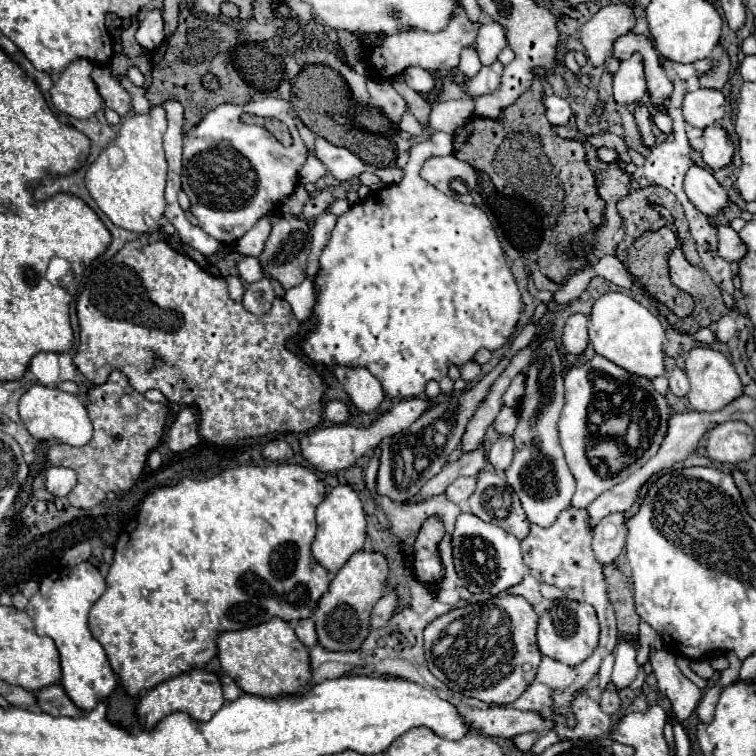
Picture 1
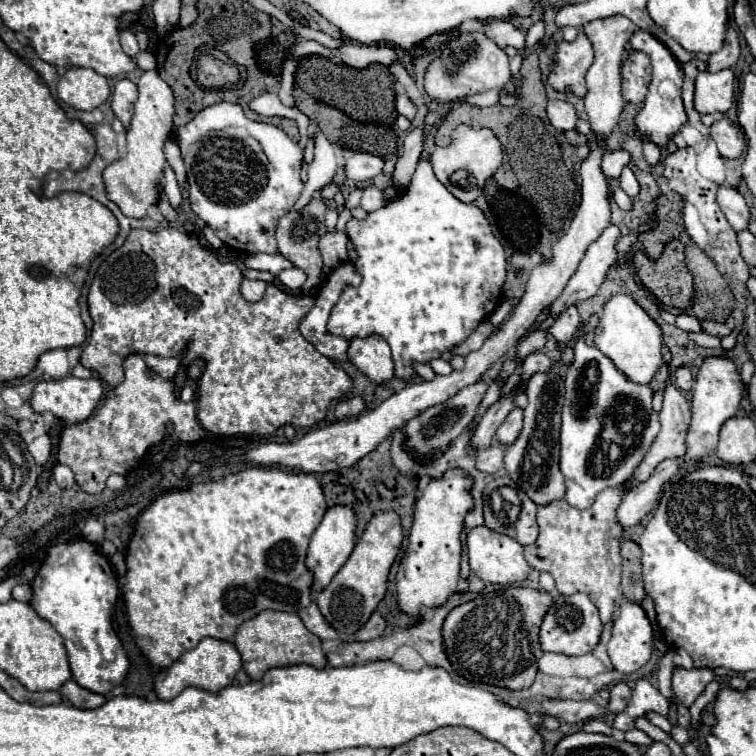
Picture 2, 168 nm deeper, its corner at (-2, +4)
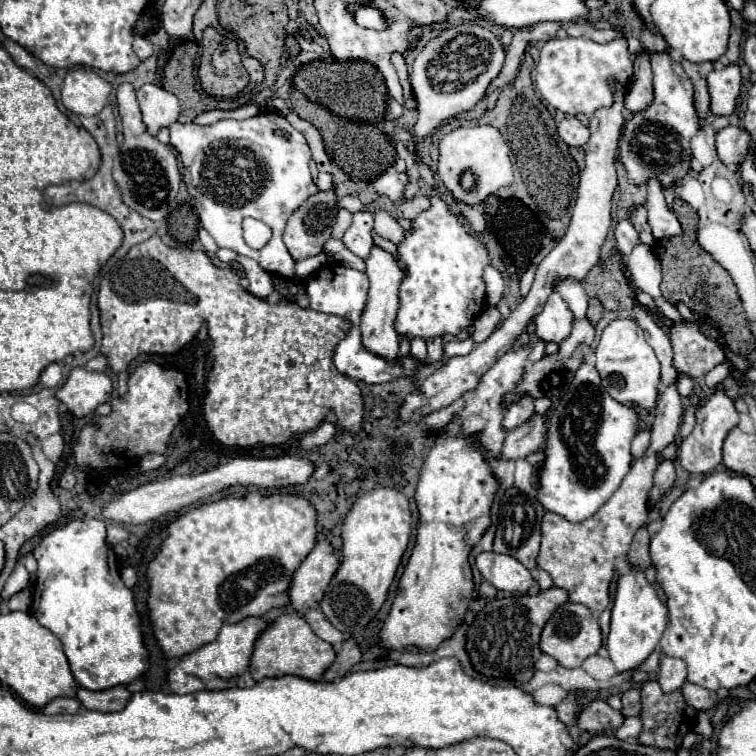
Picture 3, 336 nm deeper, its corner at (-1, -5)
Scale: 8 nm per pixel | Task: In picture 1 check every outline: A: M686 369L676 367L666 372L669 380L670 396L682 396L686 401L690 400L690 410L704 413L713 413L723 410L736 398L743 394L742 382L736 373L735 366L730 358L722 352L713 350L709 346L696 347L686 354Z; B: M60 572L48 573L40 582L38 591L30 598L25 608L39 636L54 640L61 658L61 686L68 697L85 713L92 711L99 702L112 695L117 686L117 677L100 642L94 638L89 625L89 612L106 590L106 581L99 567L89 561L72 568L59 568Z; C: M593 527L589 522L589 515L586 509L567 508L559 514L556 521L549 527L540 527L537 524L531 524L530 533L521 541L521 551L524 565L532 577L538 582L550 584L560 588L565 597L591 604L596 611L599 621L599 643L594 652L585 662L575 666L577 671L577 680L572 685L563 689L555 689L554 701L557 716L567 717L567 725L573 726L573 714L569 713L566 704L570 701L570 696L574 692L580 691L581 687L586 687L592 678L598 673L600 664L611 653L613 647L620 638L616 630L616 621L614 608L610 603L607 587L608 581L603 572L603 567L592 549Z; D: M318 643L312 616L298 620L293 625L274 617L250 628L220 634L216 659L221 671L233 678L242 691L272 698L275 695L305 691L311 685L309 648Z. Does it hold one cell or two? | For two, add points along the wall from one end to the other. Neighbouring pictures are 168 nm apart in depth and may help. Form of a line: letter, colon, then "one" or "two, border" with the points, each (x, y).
A: two, border (685, 370), (684, 373), (689, 381), (689, 390), (685, 398)
B: one
C: one
D: two, border (293, 625), (295, 635), (308, 649)

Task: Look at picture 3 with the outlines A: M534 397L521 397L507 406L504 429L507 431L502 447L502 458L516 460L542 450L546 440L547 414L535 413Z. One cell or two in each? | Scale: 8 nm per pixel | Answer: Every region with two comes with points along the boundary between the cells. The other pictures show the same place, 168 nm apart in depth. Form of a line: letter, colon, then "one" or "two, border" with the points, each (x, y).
A: two, border (535, 414), (521, 423), (507, 432)

